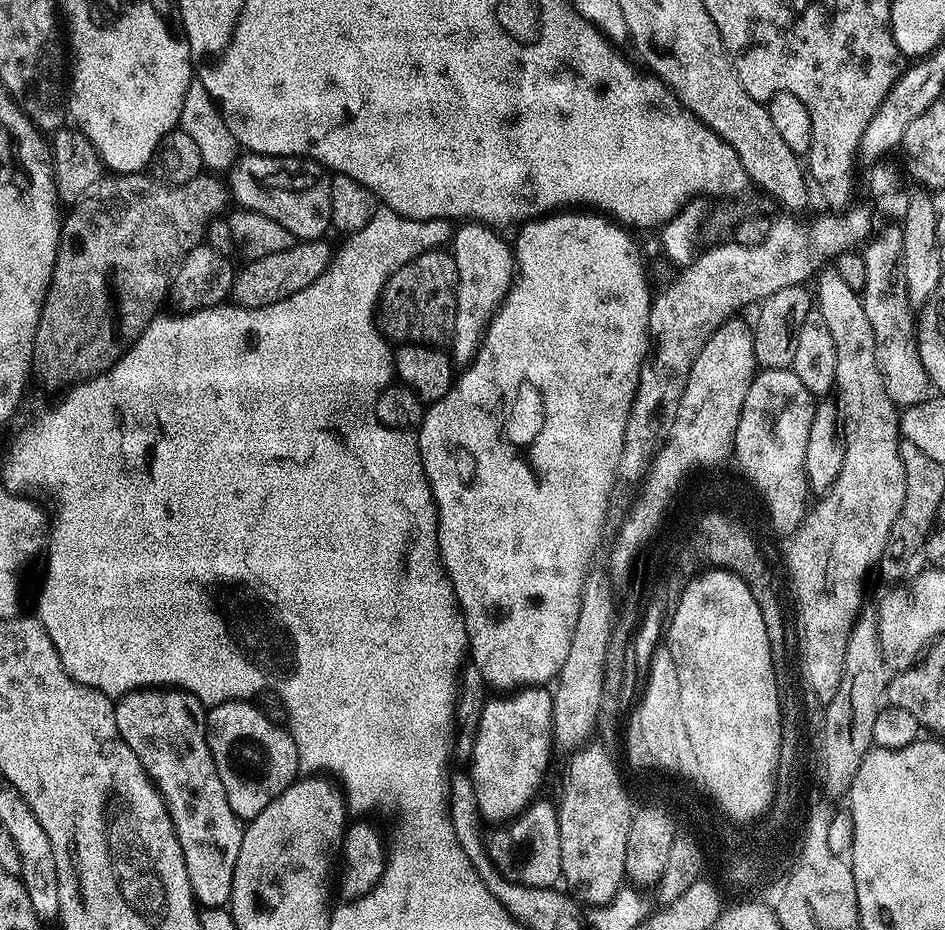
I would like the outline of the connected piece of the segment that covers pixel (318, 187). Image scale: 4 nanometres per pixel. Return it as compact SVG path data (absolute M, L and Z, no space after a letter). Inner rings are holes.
M248 152L241 155L232 165L226 176L226 184L230 196L236 200L241 209L266 214L266 218L274 218L278 226L286 226L297 241L318 240L325 235L324 231L332 228L332 211L330 210L330 190L332 181L324 165L315 160L299 156L267 156L261 152Z

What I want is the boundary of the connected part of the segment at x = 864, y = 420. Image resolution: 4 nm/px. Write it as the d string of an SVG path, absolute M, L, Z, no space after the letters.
M824 270L819 273L814 287L814 308L822 314L822 322L830 326L834 337L834 351L838 353L835 391L840 392L839 407L842 409L842 437L845 458L842 470L831 488L811 505L799 530L787 541L792 547L792 570L800 598L800 640L804 640L804 672L812 680L812 688L820 696L838 694L838 682L842 682L842 662L846 662L846 642L850 642L850 630L856 617L865 607L864 583L879 565L890 530L902 510L906 498L906 470L902 470L900 457L900 417L892 399L886 394L882 374L878 370L874 350L874 326L866 319L861 293L848 285L844 276Z

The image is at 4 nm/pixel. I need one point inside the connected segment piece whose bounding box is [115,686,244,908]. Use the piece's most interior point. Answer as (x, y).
(159, 724)

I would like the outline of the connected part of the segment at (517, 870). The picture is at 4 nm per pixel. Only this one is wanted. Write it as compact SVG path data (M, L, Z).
M543 798L528 805L515 820L505 823L495 829L493 836L487 837L488 853L498 866L498 870L506 879L513 880L527 888L555 888L562 880L562 842L560 841L560 827L558 826L558 808Z

